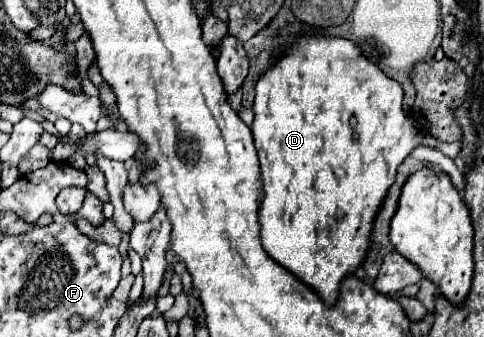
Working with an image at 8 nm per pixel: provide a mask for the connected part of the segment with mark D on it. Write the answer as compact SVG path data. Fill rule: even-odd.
M299 38L297 44L293 44L291 48L287 48L287 52L275 60L275 64L271 66L271 70L267 70L257 86L255 86L255 104L253 104L253 112L255 112L255 120L253 120L253 140L255 140L255 148L259 154L259 162L261 162L261 176L263 176L263 204L259 210L259 222L261 222L261 240L263 240L263 248L269 256L273 256L275 262L283 264L283 268L287 268L289 272L293 272L299 280L303 280L303 284L307 284L309 288L313 288L321 300L331 306L337 302L339 298L339 284L355 274L355 270L365 262L367 258L367 250L371 246L371 234L373 234L373 222L375 216L389 192L389 188L395 182L395 172L397 166L407 158L409 152L417 146L417 144L425 144L441 151L451 159L458 156L461 150L461 142L452 143L441 142L428 134L428 140L425 140L425 132L421 125L409 118L402 108L403 89L395 80L387 78L379 66L375 62L369 62L369 58L365 54L361 54L361 48L351 42L351 40L343 40L343 38L327 38L327 40L311 40L311 38Z

